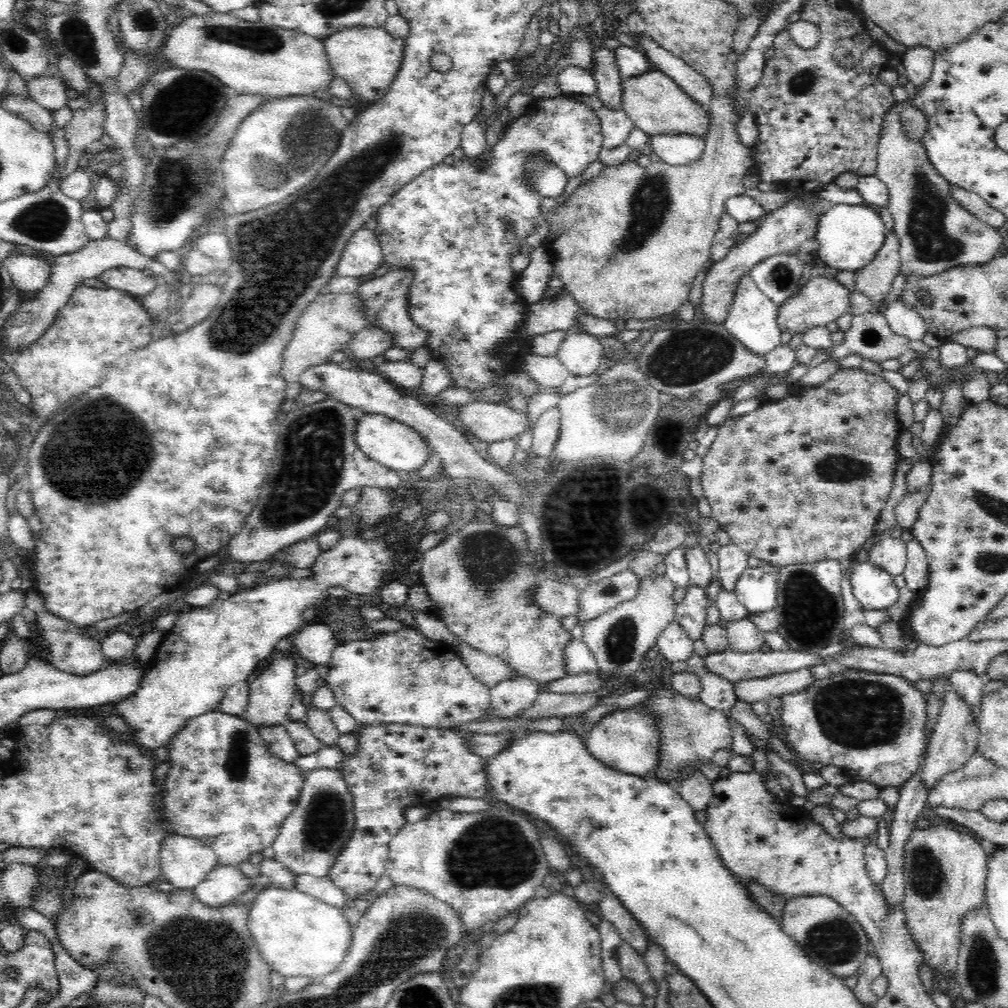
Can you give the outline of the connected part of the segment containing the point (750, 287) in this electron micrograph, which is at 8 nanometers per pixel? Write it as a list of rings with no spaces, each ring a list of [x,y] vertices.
[[[750,274],[742,276],[734,292],[734,302],[723,324],[726,330],[750,352],[765,356],[782,342],[780,339],[782,331],[778,330],[776,318],[778,318],[778,306],[757,287]]]

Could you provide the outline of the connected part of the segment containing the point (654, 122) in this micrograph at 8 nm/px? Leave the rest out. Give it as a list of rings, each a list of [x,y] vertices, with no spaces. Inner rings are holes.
[[[648,71],[623,80],[623,111],[634,121],[634,126],[649,136],[655,134],[686,133],[704,137],[709,131],[706,108],[690,98],[667,74],[662,71]]]

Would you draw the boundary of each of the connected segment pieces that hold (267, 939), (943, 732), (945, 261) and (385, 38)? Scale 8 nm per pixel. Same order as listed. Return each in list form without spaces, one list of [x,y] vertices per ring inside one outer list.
[[[271,885],[253,899],[252,910],[248,916],[248,927],[261,957],[271,970],[284,978],[300,976],[320,980],[330,975],[344,960],[353,937],[353,929],[348,923],[344,910],[326,905],[304,892],[299,892],[296,888],[282,889]]]
[[[955,690],[949,691],[944,696],[939,719],[929,736],[927,755],[920,768],[921,781],[926,790],[932,790],[936,786],[938,778],[941,778],[944,774],[950,774],[950,772],[962,768],[972,758],[972,754],[977,752],[979,728],[977,721],[972,717],[971,710],[971,706],[965,700],[962,700],[961,695]]]
[[[911,82],[904,86],[907,99],[896,101],[886,111],[879,145],[875,175],[888,187],[888,206],[894,219],[894,233],[899,238],[900,273],[918,273],[923,277],[940,274],[956,265],[975,265],[996,257],[1002,236],[998,229],[978,220],[964,209],[950,193],[950,184],[930,163],[922,137],[910,138],[902,127],[902,112],[912,105],[917,87]]]
[[[352,27],[324,40],[326,56],[335,76],[344,78],[359,100],[380,100],[389,89],[401,67],[404,38],[394,38],[384,27]]]

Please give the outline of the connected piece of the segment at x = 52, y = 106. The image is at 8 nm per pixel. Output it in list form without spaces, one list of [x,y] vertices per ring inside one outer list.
[[[58,74],[38,76],[26,82],[30,98],[46,110],[60,110],[68,106],[66,83]]]

